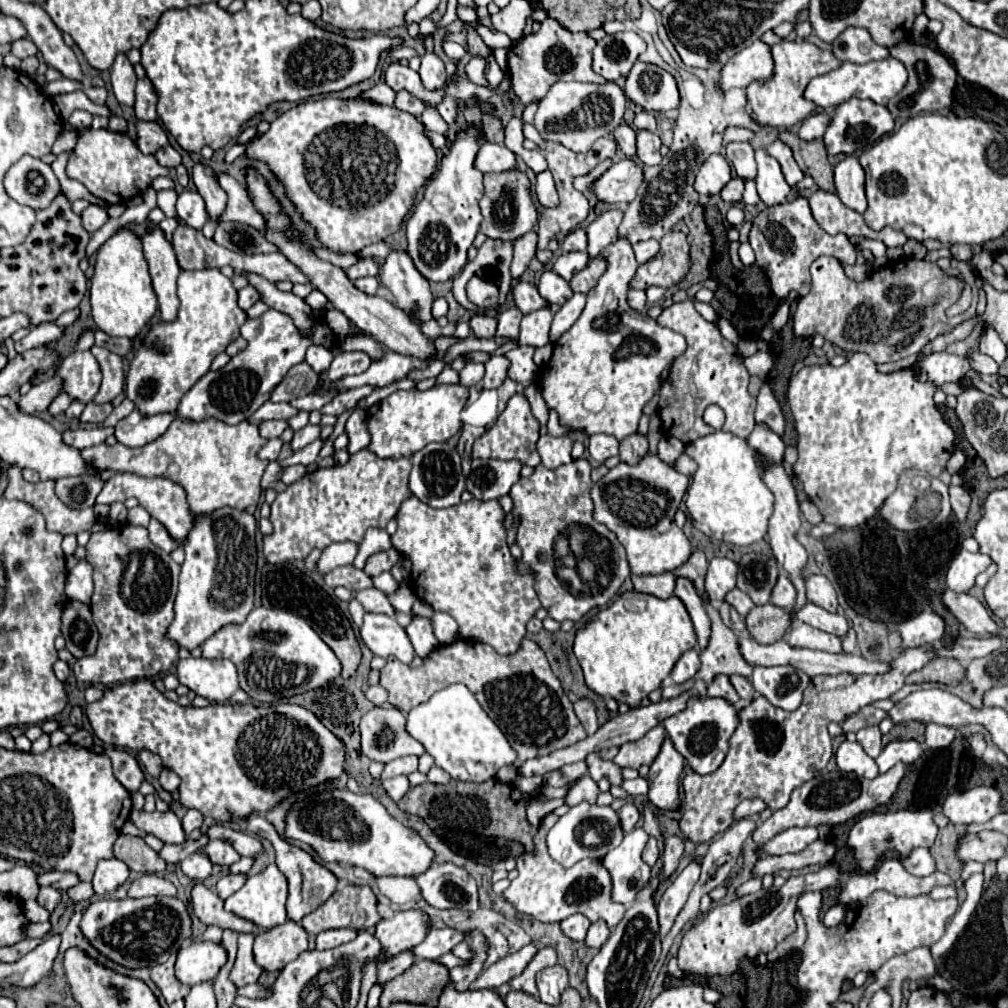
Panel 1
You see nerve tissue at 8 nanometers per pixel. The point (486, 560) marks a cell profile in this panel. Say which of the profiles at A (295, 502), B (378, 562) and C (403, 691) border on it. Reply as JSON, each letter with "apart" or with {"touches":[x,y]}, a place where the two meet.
{"A":{"touches":[401,504]},"B":{"touches":[397,550]},"C":{"touches":[493,647]}}

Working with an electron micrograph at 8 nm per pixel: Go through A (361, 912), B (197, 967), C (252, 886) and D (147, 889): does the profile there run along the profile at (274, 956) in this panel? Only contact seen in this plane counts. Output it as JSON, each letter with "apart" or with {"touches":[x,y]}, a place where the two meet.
{"A":{"touches":[305,929]},"B":"apart","C":{"touches":[273,926]},"D":"apart"}

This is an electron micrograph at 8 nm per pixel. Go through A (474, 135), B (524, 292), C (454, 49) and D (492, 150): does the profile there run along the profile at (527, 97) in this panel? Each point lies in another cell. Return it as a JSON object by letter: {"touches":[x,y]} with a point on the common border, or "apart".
{"A":"apart","B":"apart","C":"apart","D":"apart"}

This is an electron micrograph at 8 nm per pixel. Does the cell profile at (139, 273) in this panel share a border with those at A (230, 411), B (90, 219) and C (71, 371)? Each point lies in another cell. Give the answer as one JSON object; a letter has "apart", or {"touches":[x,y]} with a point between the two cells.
{"A":"apart","B":{"touches":[101,226]},"C":"apart"}

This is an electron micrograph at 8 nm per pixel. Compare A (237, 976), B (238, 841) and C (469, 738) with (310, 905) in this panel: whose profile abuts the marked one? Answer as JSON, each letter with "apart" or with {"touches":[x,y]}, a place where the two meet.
{"A":"apart","B":{"touches":[251,832]},"C":"apart"}

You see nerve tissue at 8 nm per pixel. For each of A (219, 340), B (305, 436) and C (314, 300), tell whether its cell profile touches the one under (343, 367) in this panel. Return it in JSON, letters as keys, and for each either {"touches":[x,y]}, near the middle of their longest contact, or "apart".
{"A":"apart","B":"apart","C":"apart"}

